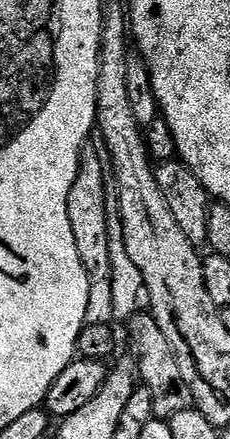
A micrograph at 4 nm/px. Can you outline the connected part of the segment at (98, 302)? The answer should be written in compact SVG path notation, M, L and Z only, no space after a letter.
M93 143L84 144L80 151L77 177L73 189L69 189L69 225L73 225L73 237L77 241L77 253L87 270L89 277L89 305L85 309L86 325L108 325L113 320L113 285L111 284L111 258L109 257L109 229L107 228L107 201L109 198L109 179L103 176L105 163Z

